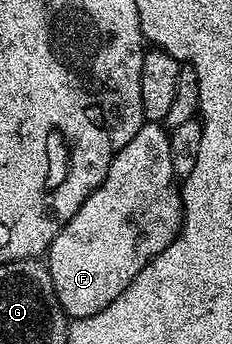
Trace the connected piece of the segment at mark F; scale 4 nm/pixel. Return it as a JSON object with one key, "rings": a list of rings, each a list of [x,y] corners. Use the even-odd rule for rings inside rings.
{"rings":[[[158,122],[143,123],[142,129],[134,135],[132,142],[128,142],[128,146],[124,146],[124,150],[120,150],[116,154],[116,158],[112,158],[112,166],[108,166],[108,174],[104,178],[104,182],[100,182],[97,190],[82,202],[80,210],[76,214],[72,214],[70,221],[63,226],[60,234],[56,234],[56,238],[51,242],[48,251],[45,253],[44,263],[52,274],[52,286],[56,290],[56,298],[60,302],[62,309],[66,311],[67,317],[74,320],[83,320],[100,310],[104,310],[104,306],[108,306],[108,302],[116,302],[116,298],[120,298],[120,294],[124,294],[124,290],[128,290],[132,278],[136,278],[136,274],[140,274],[140,270],[144,270],[144,266],[149,260],[156,258],[156,254],[163,252],[173,242],[181,229],[182,193],[179,181],[176,179],[172,168],[170,138],[167,129]]]}

